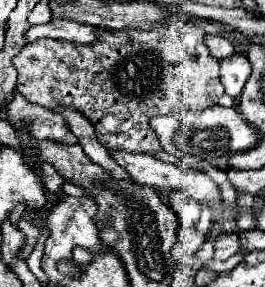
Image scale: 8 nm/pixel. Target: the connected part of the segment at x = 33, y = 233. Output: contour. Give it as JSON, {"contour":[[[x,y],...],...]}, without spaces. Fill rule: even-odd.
{"contour":[[[21,219],[17,222],[17,228],[24,234],[24,237],[25,237],[24,242],[27,242],[23,246],[19,257],[27,258],[33,251],[33,248],[37,242],[37,239],[41,235],[40,228],[35,224],[33,224],[32,222],[25,219]]]}

